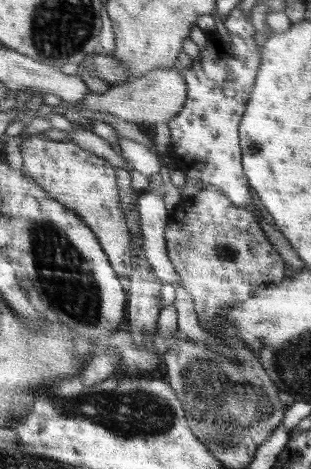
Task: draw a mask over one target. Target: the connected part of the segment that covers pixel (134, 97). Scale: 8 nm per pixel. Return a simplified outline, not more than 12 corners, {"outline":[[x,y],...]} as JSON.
{"outline":[[178,64],[88,91],[78,110],[168,124],[187,99]]}

